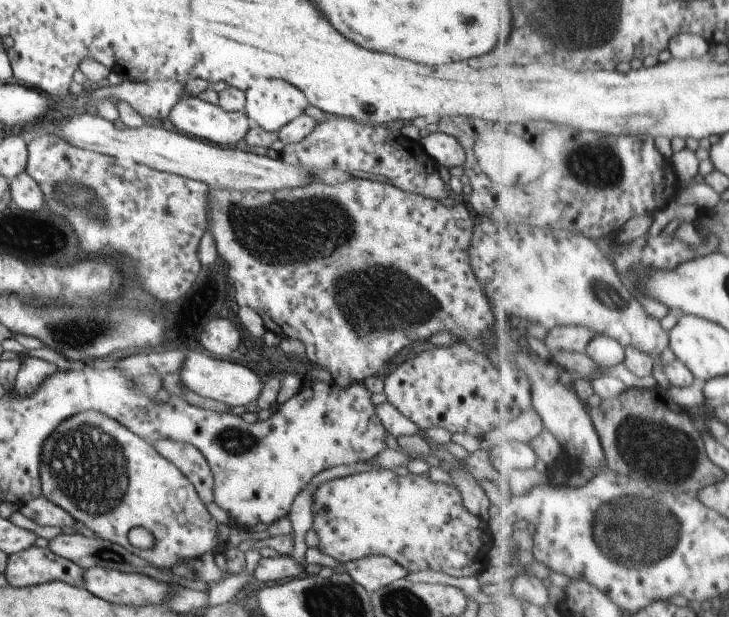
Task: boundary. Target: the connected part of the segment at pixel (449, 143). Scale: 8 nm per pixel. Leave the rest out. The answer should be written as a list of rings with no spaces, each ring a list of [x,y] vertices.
[[[436,130],[423,137],[419,144],[444,173],[451,166],[461,167],[463,164],[463,149],[457,140],[447,133]]]

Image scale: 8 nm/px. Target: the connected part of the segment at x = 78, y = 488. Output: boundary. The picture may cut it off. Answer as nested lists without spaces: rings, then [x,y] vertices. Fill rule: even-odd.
[[[77,412],[57,424],[44,444],[41,444],[38,480],[40,494],[75,521],[83,523],[93,531],[95,537],[127,548],[155,567],[171,568],[175,561],[196,560],[204,553],[213,554],[216,548],[220,548],[216,539],[216,522],[181,472],[162,458],[151,445],[99,412]],[[133,528],[143,528],[151,534],[154,544],[150,549],[135,550],[129,546],[127,534]]]

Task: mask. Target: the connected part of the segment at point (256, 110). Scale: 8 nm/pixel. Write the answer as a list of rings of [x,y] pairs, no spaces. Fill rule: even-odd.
[[[283,79],[259,81],[244,92],[244,114],[263,131],[279,131],[308,106],[304,93]]]

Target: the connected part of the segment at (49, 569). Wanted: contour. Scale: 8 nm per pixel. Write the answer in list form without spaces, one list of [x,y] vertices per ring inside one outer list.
[[[31,546],[7,555],[3,576],[14,588],[52,581],[83,587],[84,570],[69,560],[55,556],[47,548]]]

